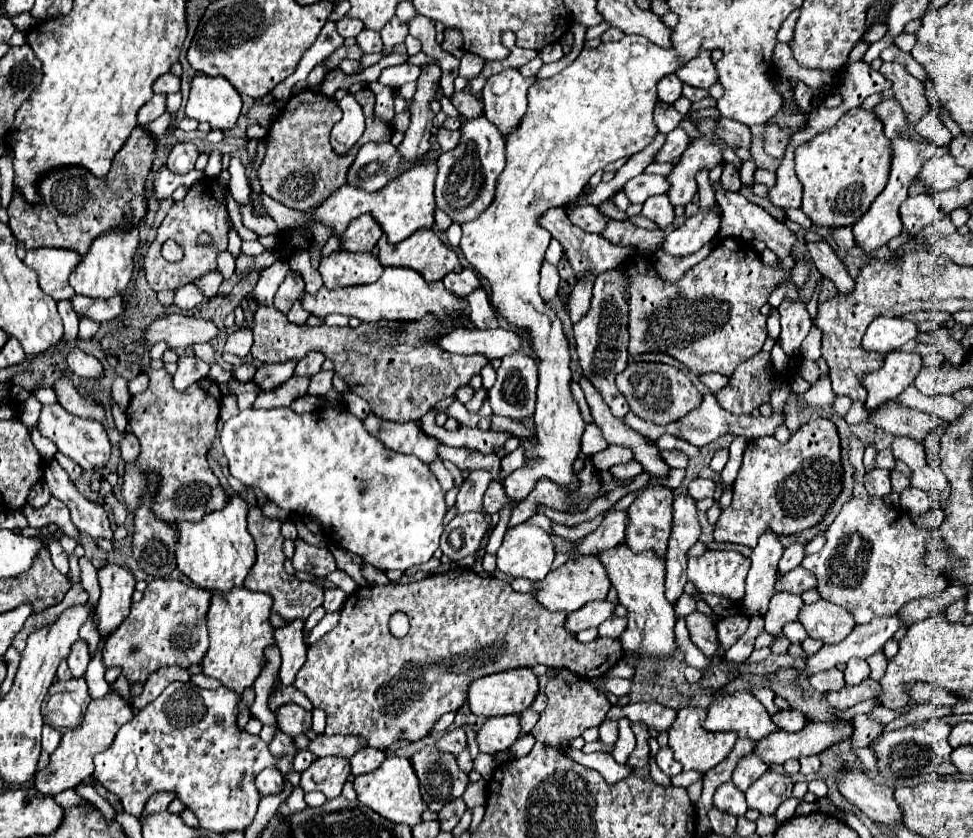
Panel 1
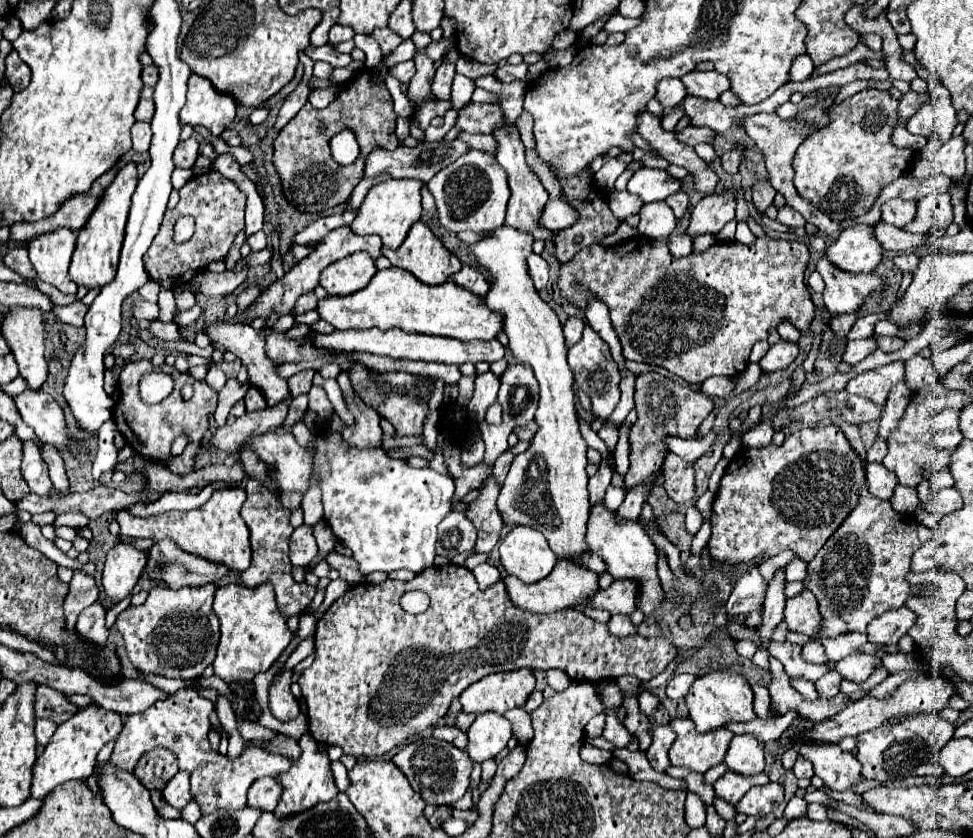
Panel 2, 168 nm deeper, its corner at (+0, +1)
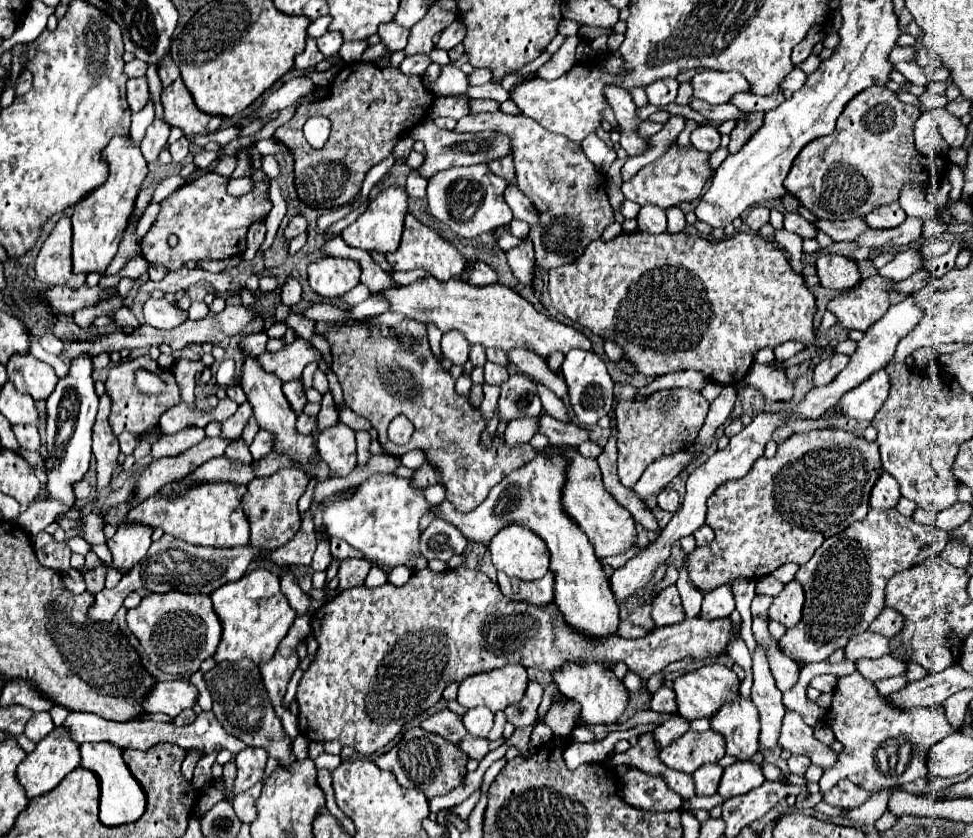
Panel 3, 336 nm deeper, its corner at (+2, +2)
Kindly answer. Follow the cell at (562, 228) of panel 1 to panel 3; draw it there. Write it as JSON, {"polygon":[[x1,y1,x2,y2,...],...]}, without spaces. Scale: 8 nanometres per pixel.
{"polygon":[[451,63,443,67,439,79,437,79,435,85,431,87,431,91,433,91,435,95,441,95,441,97,443,97,443,95,461,95,461,93,465,93,467,89,469,89,469,77,467,77,461,69,453,67]]}

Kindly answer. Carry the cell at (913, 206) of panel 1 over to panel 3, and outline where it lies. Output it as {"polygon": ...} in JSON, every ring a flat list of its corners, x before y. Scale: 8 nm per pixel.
{"polygon":[[891,203,891,205,885,205,885,207,879,207,879,209,873,209,865,221,871,229,891,229,891,227,897,227,899,223,905,221,905,211,901,209,899,203]]}

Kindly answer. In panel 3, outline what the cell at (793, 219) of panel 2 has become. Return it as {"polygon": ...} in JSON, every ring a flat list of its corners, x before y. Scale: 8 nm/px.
{"polygon":[[785,213,785,229,801,237,815,237,815,225,805,221,799,213]]}

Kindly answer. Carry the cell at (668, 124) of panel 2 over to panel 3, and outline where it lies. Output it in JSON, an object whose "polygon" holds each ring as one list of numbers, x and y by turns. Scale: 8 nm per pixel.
{"polygon":[[681,83,679,95,677,95,675,103,677,103,677,105,689,105,691,99,693,99,693,87,691,87,691,83]]}

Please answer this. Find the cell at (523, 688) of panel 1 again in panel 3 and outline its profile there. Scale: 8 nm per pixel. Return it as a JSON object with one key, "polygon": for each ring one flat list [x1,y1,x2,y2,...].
{"polygon":[[507,665,503,669,467,677,459,685,457,701,467,709,483,705,497,713,509,705,519,703,527,683,527,669,523,665]]}

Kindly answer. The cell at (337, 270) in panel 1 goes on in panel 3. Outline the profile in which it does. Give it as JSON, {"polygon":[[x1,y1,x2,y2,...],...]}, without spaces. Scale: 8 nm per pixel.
{"polygon":[[323,257,309,265,309,285,321,297,341,297,359,285,361,265,353,259]]}

